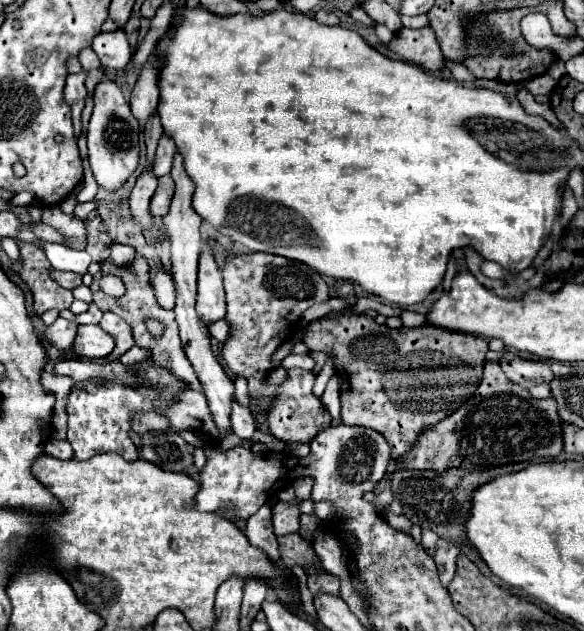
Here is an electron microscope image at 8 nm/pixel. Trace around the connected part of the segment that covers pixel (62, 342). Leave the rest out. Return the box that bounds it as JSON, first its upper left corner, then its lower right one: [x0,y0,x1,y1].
[47,316,79,350]

